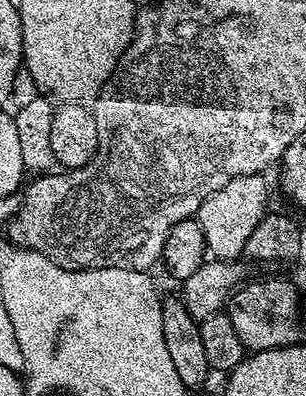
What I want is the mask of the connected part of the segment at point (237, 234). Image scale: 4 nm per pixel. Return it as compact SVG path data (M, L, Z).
M262 175L242 176L229 182L229 186L221 186L217 194L200 206L198 215L201 217L203 233L208 245L213 249L214 259L238 261L243 256L245 242L249 242L249 234L257 222L268 211L267 184Z

